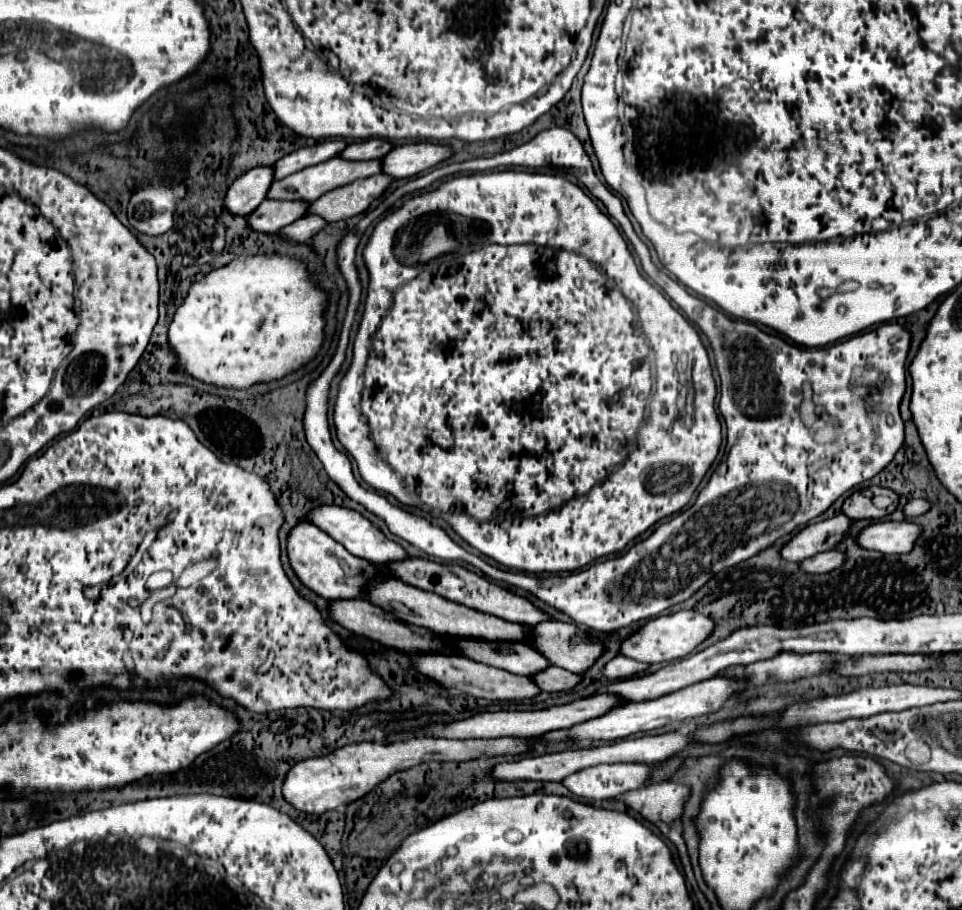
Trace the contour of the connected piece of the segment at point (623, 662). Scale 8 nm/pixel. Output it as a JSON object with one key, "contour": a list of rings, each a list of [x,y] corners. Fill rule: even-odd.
{"contour":[[[615,656],[613,660],[609,660],[609,662],[603,666],[603,676],[621,680],[621,678],[635,676],[635,674],[647,670],[647,668],[649,668],[647,664],[639,664],[637,660],[631,660],[631,658],[625,658],[625,656]]]}

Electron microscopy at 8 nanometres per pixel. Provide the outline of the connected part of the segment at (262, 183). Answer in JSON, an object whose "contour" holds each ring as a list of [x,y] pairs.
{"contour":[[[259,166],[245,172],[229,186],[225,196],[225,210],[233,216],[247,216],[265,200],[271,182],[271,168]]]}

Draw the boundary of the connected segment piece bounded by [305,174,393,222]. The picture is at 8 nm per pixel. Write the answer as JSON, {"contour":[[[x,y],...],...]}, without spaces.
{"contour":[[[375,174],[371,178],[363,178],[363,180],[355,180],[353,184],[335,188],[327,194],[323,194],[321,198],[313,200],[305,212],[305,216],[313,214],[323,218],[325,222],[339,222],[345,218],[351,218],[355,214],[361,214],[369,208],[369,204],[379,198],[385,188],[391,184],[393,180],[385,174]]]}

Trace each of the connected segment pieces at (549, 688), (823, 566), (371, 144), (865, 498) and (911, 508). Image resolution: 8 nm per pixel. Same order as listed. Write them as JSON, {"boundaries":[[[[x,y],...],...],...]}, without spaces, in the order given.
{"boundaries":[[[[549,666],[549,668],[533,674],[531,680],[545,692],[561,692],[561,690],[571,690],[573,686],[577,686],[581,676],[573,674],[573,672],[567,672],[563,668]]],[[[829,550],[823,554],[815,554],[811,558],[805,558],[799,562],[799,568],[803,572],[813,572],[813,574],[821,574],[821,572],[831,572],[831,568],[837,568],[839,564],[843,564],[843,554]]],[[[363,140],[363,142],[351,142],[339,156],[343,160],[377,160],[385,156],[393,146],[387,140]]],[[[863,488],[861,492],[853,492],[841,506],[841,514],[849,516],[851,520],[861,518],[883,518],[895,510],[895,502],[889,508],[877,508],[873,504],[873,492],[871,488]]],[[[909,500],[905,504],[905,508],[903,508],[903,516],[913,518],[913,516],[923,514],[927,508],[929,508],[929,502],[925,502],[925,500]]]]}

